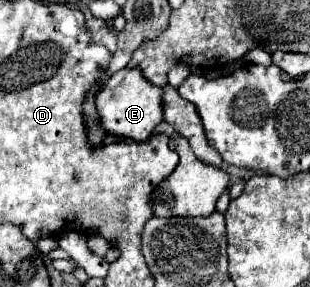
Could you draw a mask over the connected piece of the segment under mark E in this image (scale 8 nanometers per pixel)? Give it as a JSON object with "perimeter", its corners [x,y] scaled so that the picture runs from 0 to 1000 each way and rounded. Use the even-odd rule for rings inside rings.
{"perimeter":[[[448,240],[377,247],[313,324],[313,352],[306,352],[339,463],[377,470],[397,484],[429,484],[429,491],[474,491],[494,449],[526,422],[519,324],[526,317],[513,303],[487,296],[481,282],[461,282],[461,261],[448,254]]]}

